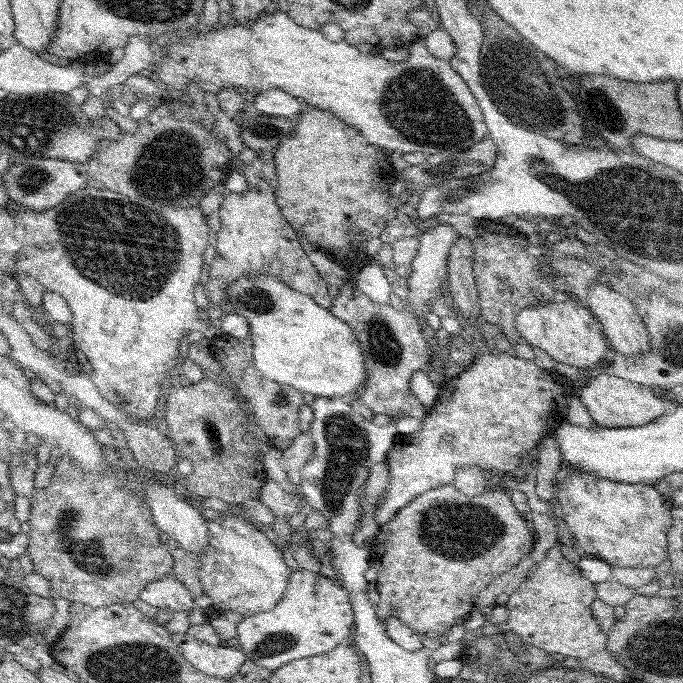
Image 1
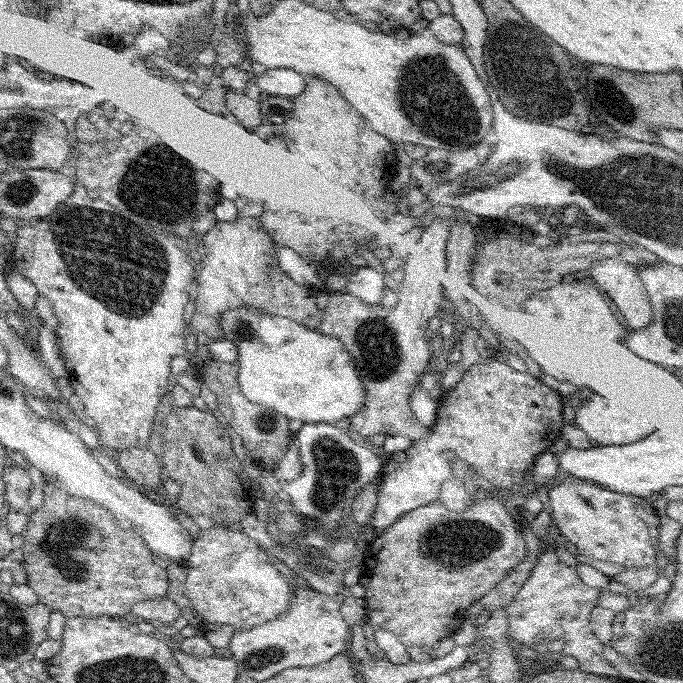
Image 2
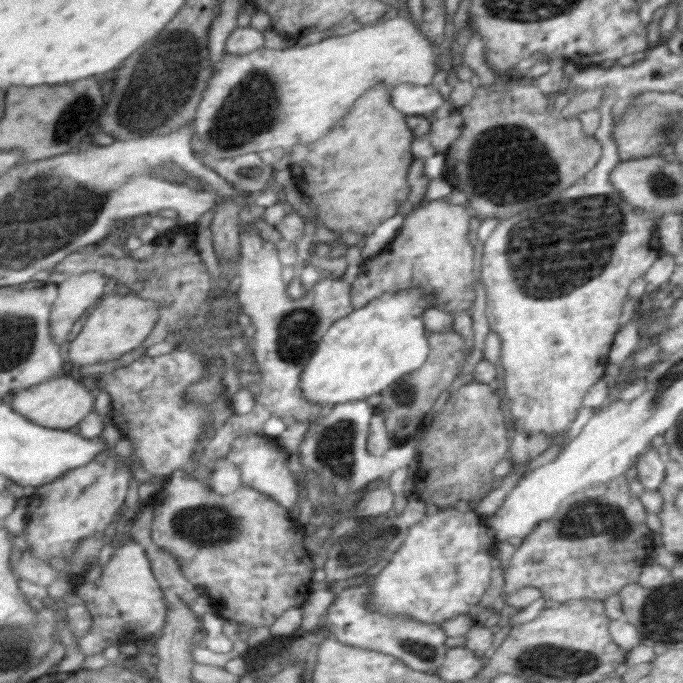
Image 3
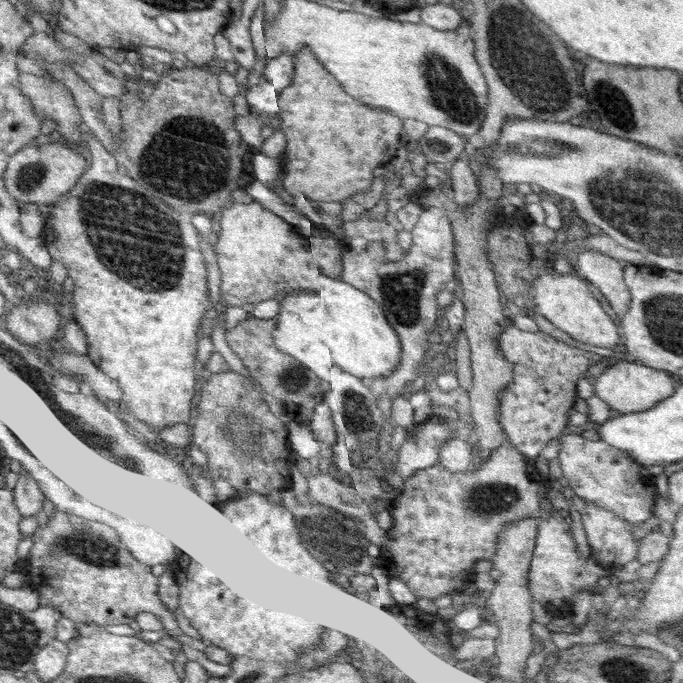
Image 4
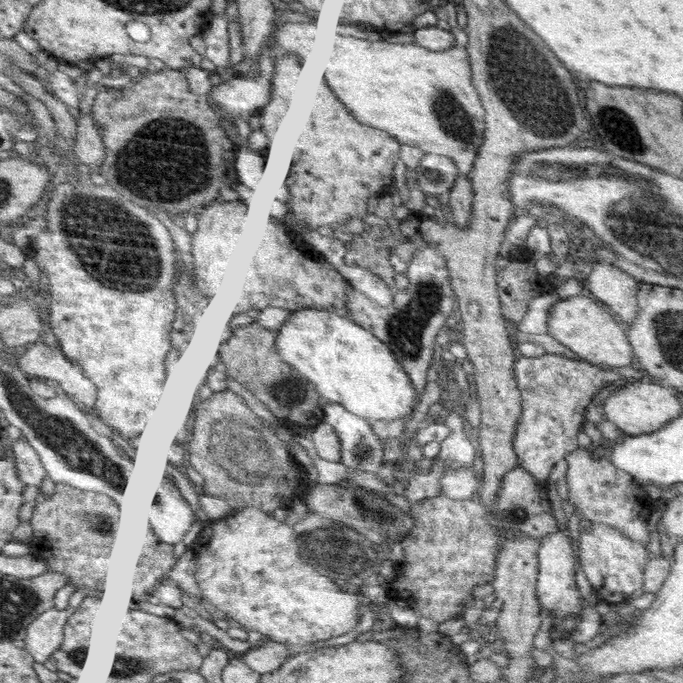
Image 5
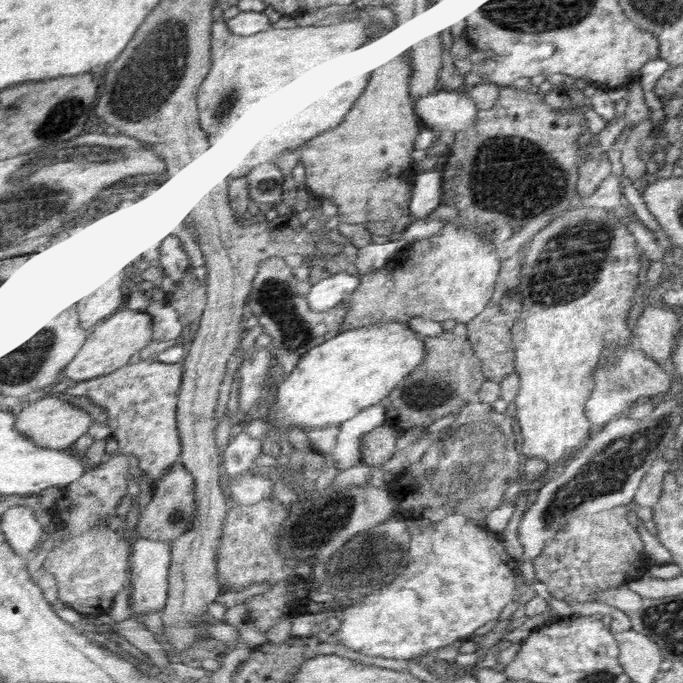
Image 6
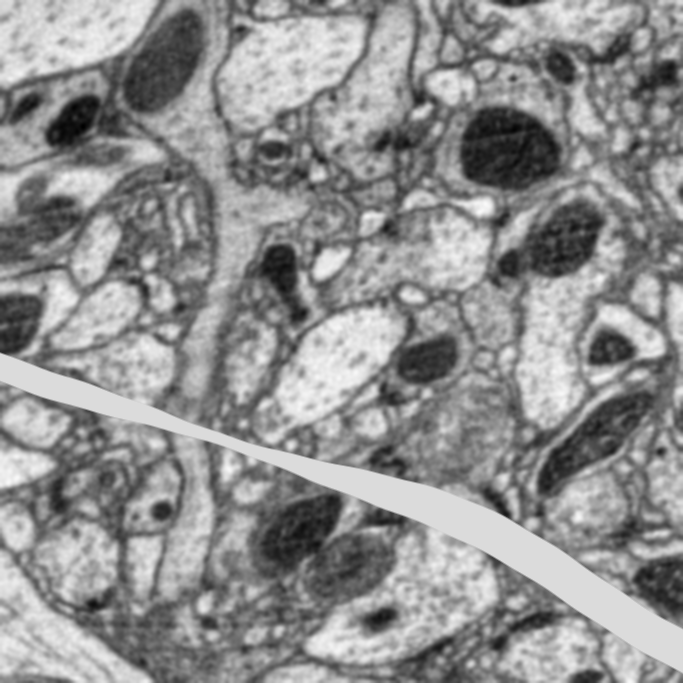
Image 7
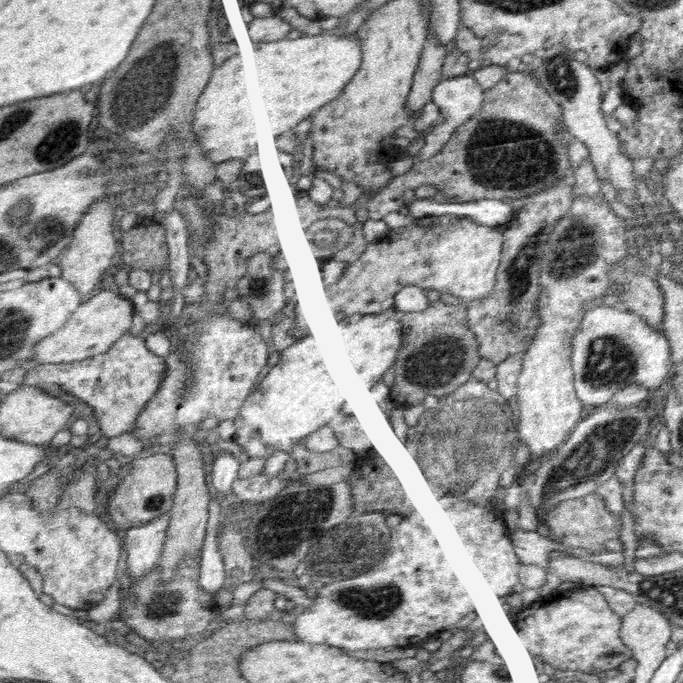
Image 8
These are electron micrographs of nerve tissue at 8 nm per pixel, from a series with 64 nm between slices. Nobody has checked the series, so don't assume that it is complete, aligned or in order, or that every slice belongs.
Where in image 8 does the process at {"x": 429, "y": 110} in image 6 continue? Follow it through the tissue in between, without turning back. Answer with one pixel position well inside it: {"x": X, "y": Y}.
{"x": 457, "y": 98}

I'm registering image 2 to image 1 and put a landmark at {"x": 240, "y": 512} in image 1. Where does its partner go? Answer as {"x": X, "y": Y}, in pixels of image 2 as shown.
{"x": 230, "y": 529}

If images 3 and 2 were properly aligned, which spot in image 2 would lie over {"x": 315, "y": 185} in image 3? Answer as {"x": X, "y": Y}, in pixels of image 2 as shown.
{"x": 371, "y": 178}

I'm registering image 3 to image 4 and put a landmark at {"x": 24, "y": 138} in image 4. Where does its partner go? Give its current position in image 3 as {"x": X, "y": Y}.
{"x": 679, "y": 154}

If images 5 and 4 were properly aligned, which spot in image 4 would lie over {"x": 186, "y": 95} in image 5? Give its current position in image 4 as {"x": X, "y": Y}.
{"x": 212, "y": 93}

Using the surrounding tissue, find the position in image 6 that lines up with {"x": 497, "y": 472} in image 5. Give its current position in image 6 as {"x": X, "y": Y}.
{"x": 203, "y": 476}

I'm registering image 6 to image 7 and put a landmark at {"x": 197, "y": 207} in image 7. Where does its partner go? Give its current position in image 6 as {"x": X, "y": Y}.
{"x": 196, "y": 244}

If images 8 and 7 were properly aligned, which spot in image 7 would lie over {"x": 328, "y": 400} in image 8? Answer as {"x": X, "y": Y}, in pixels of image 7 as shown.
{"x": 341, "y": 388}

